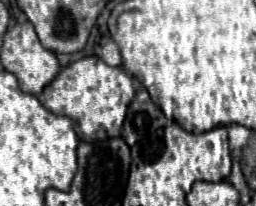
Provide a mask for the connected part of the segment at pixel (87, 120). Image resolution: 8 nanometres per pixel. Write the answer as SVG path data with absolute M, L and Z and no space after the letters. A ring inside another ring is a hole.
M90 55L66 65L54 81L44 87L38 99L42 99L42 105L54 111L54 115L74 119L76 135L82 141L102 141L120 135L126 109L134 99L134 87L132 77L122 67L110 67L100 57Z

